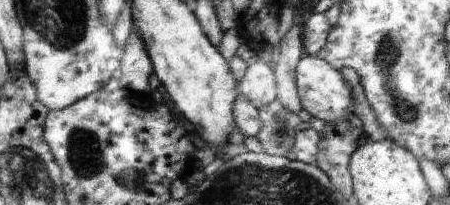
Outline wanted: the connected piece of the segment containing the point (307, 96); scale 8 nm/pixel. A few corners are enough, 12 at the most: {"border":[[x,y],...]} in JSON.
{"border":[[321,57],[295,70],[302,105],[338,122],[353,114],[353,88]]}

